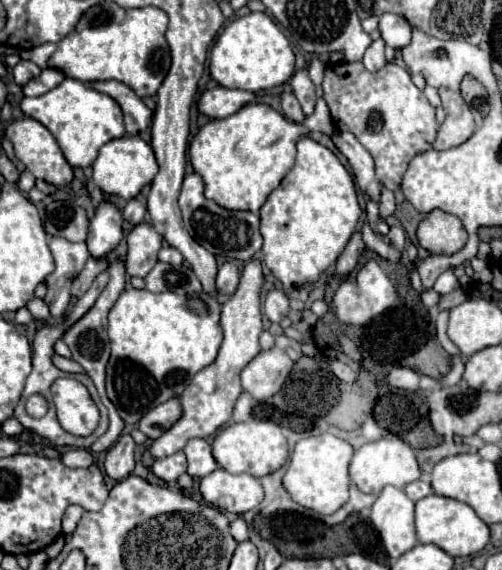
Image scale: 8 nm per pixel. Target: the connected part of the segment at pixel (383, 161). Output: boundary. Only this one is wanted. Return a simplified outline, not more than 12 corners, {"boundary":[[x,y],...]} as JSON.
{"boundary":[[329,63],[336,130],[401,183],[431,149],[435,107],[395,63]]}

